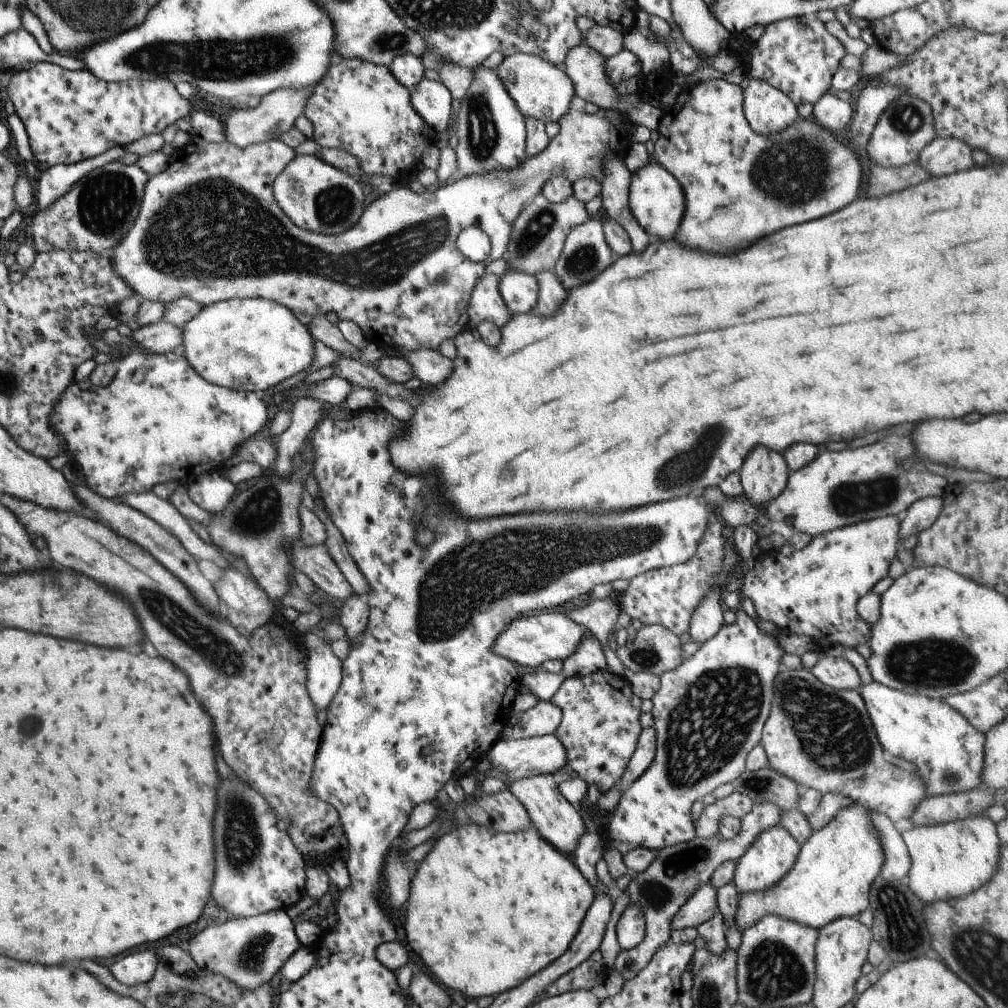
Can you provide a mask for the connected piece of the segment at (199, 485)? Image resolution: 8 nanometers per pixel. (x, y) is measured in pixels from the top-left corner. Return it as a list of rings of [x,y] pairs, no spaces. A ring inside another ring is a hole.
[[[216,471],[200,474],[187,485],[187,494],[193,504],[211,514],[220,513],[236,492],[231,481]]]

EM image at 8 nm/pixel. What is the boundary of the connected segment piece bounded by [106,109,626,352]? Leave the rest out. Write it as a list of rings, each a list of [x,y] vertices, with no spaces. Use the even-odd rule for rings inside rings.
[[[567,109],[567,112],[558,120],[558,133],[553,138],[550,138],[549,144],[539,154],[529,158],[525,157],[520,162],[520,165],[516,166],[516,169],[493,169],[489,173],[465,175],[459,178],[459,180],[451,182],[451,184],[438,187],[433,192],[423,191],[417,194],[409,187],[394,188],[389,192],[379,194],[378,198],[375,198],[367,206],[364,206],[359,220],[351,228],[348,228],[345,232],[338,235],[324,235],[303,230],[295,226],[283,214],[283,211],[275,202],[274,196],[272,195],[272,182],[281,170],[285,168],[285,165],[296,156],[295,150],[289,148],[285,143],[282,143],[279,139],[271,139],[265,142],[238,147],[233,143],[207,142],[199,138],[198,134],[191,133],[184,147],[168,158],[166,168],[162,172],[148,178],[142,190],[142,197],[136,219],[129,227],[129,230],[123,235],[120,242],[106,256],[110,260],[113,272],[129,286],[139,300],[157,301],[165,304],[174,301],[176,298],[188,298],[204,307],[217,301],[237,297],[250,299],[262,298],[288,308],[291,314],[305,326],[315,317],[326,317],[327,314],[336,314],[337,320],[349,320],[349,322],[357,324],[365,340],[369,343],[373,342],[373,344],[376,344],[383,350],[385,348],[404,349],[407,352],[419,349],[437,350],[437,346],[443,340],[454,338],[459,332],[467,330],[467,326],[469,326],[467,307],[473,287],[481,276],[485,274],[484,266],[489,261],[496,261],[502,258],[511,234],[513,221],[517,218],[523,206],[541,192],[545,181],[551,177],[565,177],[571,183],[578,178],[585,177],[594,178],[599,182],[602,181],[602,173],[600,170],[602,169],[604,158],[609,153],[619,152],[617,130],[622,130],[622,127],[619,125],[620,116],[626,118],[624,115],[620,115],[615,111],[604,111],[603,109],[599,109],[596,114]],[[469,227],[480,228],[489,239],[490,251],[488,260],[485,263],[474,263],[469,259],[465,259],[456,247],[455,242],[458,234],[463,229]]]

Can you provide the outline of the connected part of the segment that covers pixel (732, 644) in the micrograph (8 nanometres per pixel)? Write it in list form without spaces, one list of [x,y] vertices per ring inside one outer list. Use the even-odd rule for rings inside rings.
[[[738,607],[734,610],[736,619],[730,625],[723,624],[723,626],[710,638],[707,639],[696,652],[689,658],[681,661],[679,666],[674,669],[665,671],[660,674],[660,687],[652,696],[652,708],[649,714],[653,717],[654,723],[652,727],[655,729],[655,752],[653,760],[649,768],[636,778],[622,793],[613,811],[604,815],[604,828],[600,832],[603,849],[613,848],[621,855],[628,853],[630,850],[637,847],[646,848],[650,851],[658,851],[662,848],[676,845],[682,842],[687,842],[696,836],[695,828],[693,827],[694,820],[689,815],[689,808],[695,800],[700,800],[705,794],[711,791],[720,784],[727,784],[735,780],[744,770],[744,760],[747,753],[760,742],[760,734],[765,720],[768,719],[768,714],[771,708],[771,699],[773,694],[773,679],[774,676],[781,670],[782,666],[779,663],[781,656],[785,654],[783,648],[777,643],[777,636],[771,634],[764,634],[759,630],[755,620],[752,620],[745,612]]]

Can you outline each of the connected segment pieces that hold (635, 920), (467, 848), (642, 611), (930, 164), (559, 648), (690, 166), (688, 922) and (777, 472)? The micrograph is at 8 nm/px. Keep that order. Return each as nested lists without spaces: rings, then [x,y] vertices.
[[[635,905],[625,907],[615,925],[615,934],[621,949],[627,950],[637,946],[645,936],[643,911]]]
[[[465,823],[439,837],[423,860],[417,862],[409,902],[403,906],[407,944],[435,980],[457,990],[467,1000],[498,995],[532,977],[567,950],[593,902],[591,887],[572,859],[545,842],[535,828],[502,833]]]
[[[711,512],[695,554],[687,562],[651,569],[630,578],[627,588],[622,592],[621,602],[618,603],[620,610],[629,618],[639,620],[642,625],[659,625],[670,630],[675,636],[685,633],[696,604],[710,589],[722,569],[725,538],[721,536],[721,530],[721,524]]]
[[[935,137],[918,154],[916,165],[931,176],[943,176],[973,166],[971,149],[953,137]]]
[[[539,612],[531,616],[514,618],[507,628],[504,628],[493,641],[492,653],[504,659],[515,662],[519,666],[542,665],[545,661],[567,658],[579,644],[583,636],[584,628],[567,618],[567,615],[559,612]]]
[[[719,78],[692,83],[681,88],[674,104],[662,110],[662,115],[660,115],[660,121],[656,128],[659,136],[653,143],[652,158],[655,158],[657,163],[667,172],[670,172],[681,185],[684,194],[684,211],[681,222],[679,222],[679,232],[675,232],[673,238],[679,244],[687,244],[685,248],[711,252],[711,254],[733,254],[733,252],[745,250],[755,240],[759,240],[759,238],[763,238],[767,234],[773,234],[779,228],[787,228],[787,226],[793,226],[793,224],[799,224],[799,222],[807,222],[807,220],[813,220],[817,216],[821,218],[823,214],[831,214],[831,212],[843,208],[845,204],[855,200],[859,190],[861,190],[861,168],[851,148],[846,148],[841,142],[837,142],[832,133],[814,122],[814,118],[811,119],[811,122],[803,121],[803,118],[797,118],[781,132],[772,135],[760,135],[753,132],[753,129],[749,128],[742,111],[742,90],[742,84]]]
[[[708,882],[701,885],[671,917],[670,930],[695,929],[709,920],[717,911],[715,893]]]
[[[755,446],[738,471],[741,497],[754,506],[773,500],[785,488],[789,472],[781,454]]]

